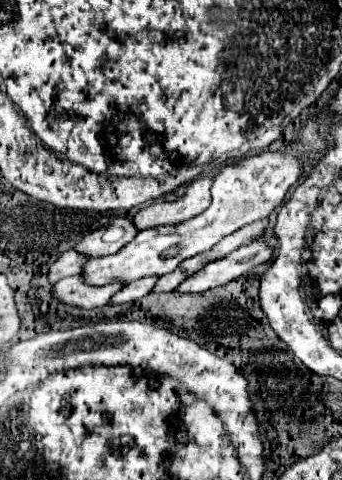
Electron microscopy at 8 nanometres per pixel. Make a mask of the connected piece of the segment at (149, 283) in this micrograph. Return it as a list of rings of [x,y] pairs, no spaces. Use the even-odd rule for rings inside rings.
[[[146,277],[146,279],[138,279],[134,283],[128,283],[124,285],[112,299],[110,299],[110,305],[122,305],[122,303],[132,303],[144,295],[148,295],[148,291],[152,291],[154,283],[156,283],[158,277]]]

